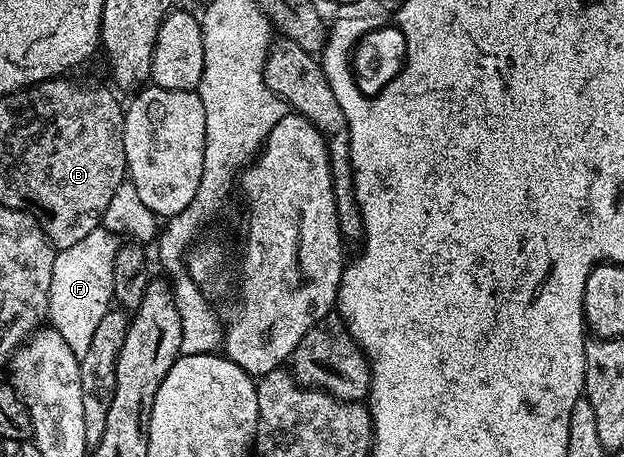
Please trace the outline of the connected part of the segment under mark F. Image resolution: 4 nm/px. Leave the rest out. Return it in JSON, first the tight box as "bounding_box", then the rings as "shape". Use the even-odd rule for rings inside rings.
{"bounding_box":[48,227,119,359],"shape":[[[99,227],[84,235],[80,243],[72,243],[72,247],[57,250],[54,254],[48,321],[52,328],[64,335],[64,343],[68,343],[79,359],[88,351],[100,319],[111,312],[114,301],[114,260],[119,244],[118,234]]]}

